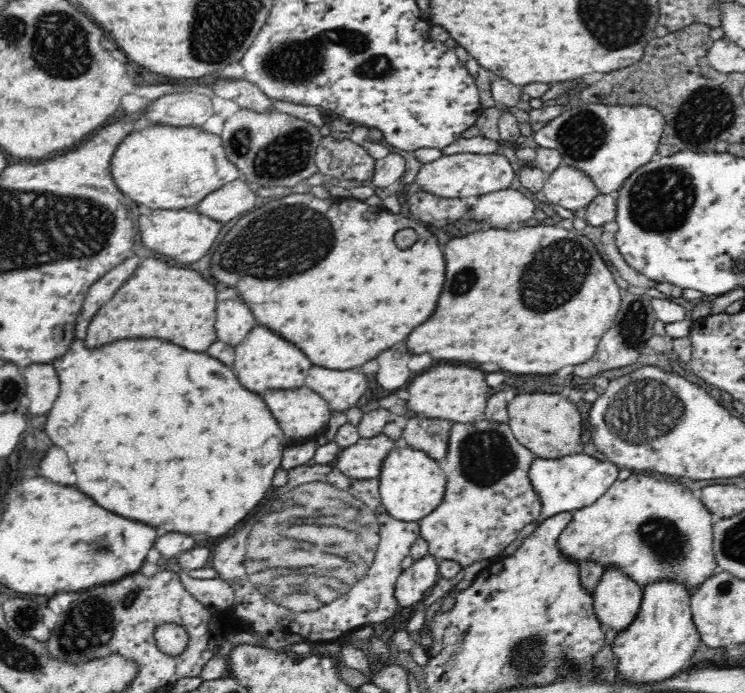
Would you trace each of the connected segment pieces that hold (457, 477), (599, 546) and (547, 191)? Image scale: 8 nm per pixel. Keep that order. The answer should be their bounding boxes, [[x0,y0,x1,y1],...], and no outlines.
[[417,420,542,568],[558,473,719,590],[543,164,600,213]]

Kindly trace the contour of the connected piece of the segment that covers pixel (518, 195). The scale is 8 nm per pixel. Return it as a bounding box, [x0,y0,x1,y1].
[470,187,536,230]

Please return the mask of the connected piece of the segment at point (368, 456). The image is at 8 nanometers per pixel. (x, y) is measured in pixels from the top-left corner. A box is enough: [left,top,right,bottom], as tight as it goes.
[333,432,394,479]

